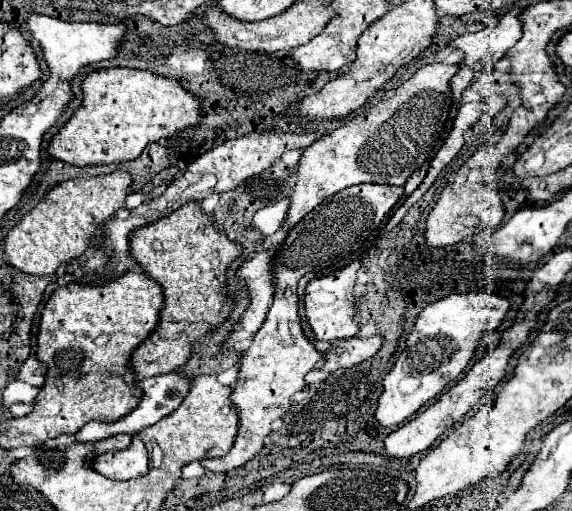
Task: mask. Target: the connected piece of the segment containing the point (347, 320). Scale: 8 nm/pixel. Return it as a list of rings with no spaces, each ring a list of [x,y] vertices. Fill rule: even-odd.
[[[352,262],[334,274],[312,278],[308,282],[306,294],[304,294],[306,320],[308,320],[308,326],[318,340],[324,340],[324,342],[348,340],[348,338],[354,338],[358,334],[358,324],[354,322],[354,304],[350,304],[350,306],[346,304],[348,300],[356,302],[354,284],[356,284],[358,270],[360,270],[360,262]]]

